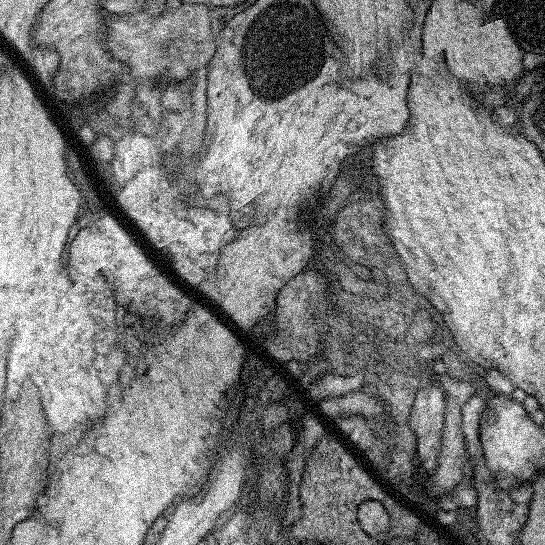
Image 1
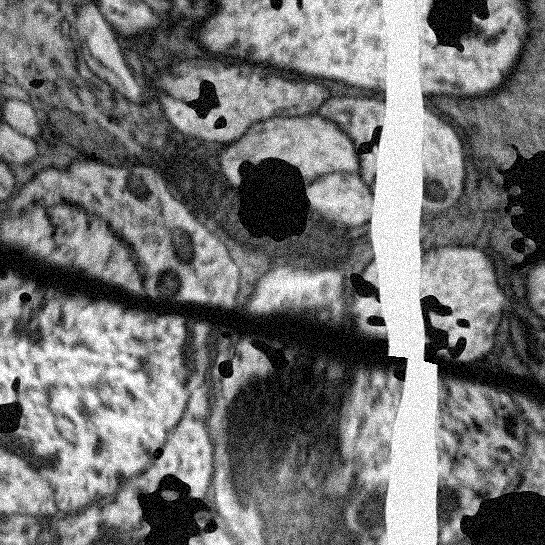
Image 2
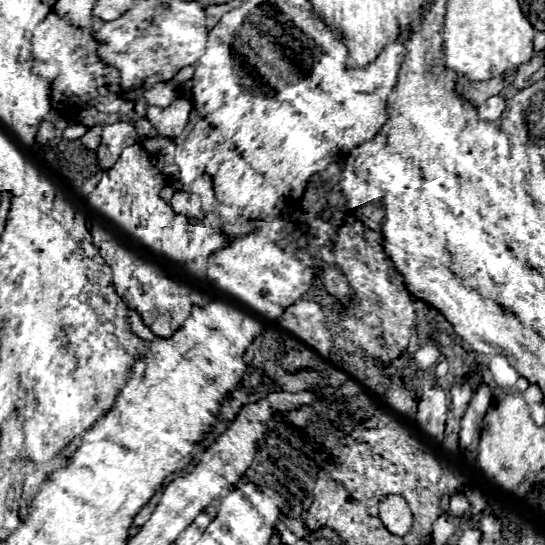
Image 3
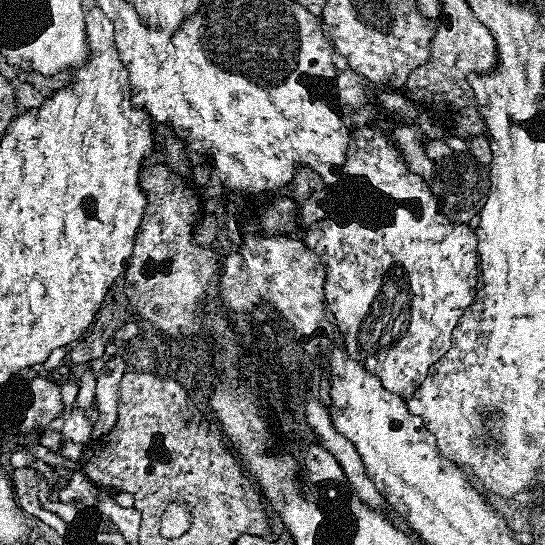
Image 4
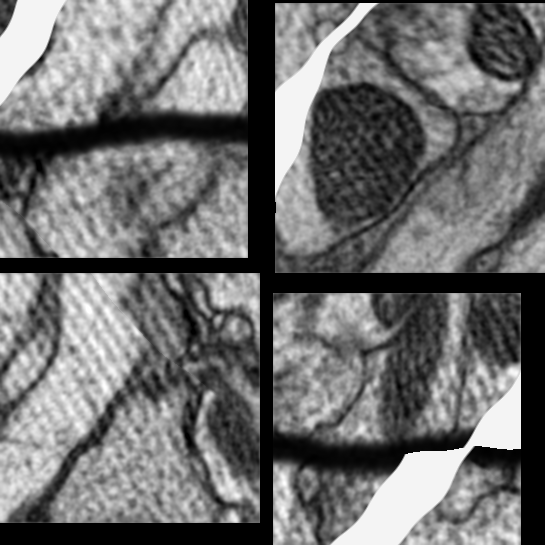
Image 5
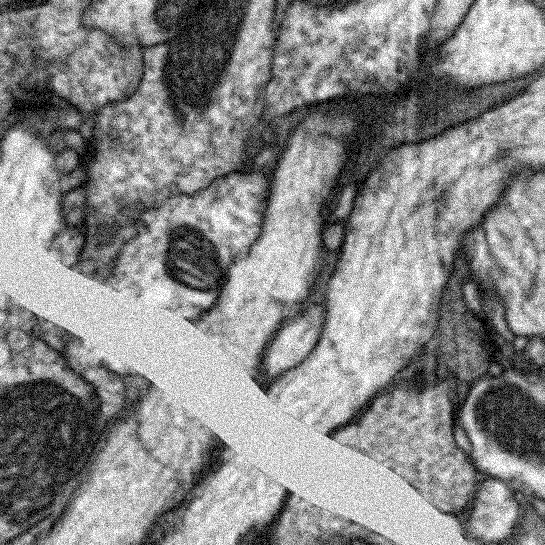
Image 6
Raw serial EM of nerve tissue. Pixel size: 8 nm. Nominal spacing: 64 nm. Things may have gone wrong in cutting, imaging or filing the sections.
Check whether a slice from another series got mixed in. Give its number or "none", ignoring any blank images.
2

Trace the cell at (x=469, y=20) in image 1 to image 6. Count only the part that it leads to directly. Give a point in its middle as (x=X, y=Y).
(x=504, y=41)

